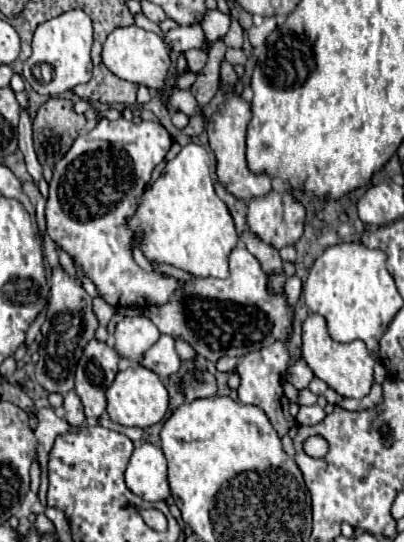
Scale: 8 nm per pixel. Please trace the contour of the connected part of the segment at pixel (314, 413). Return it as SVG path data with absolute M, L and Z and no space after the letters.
M311 405L311 407L301 407L295 421L299 425L315 425L315 423L323 421L323 417L325 417L325 411L319 405Z

